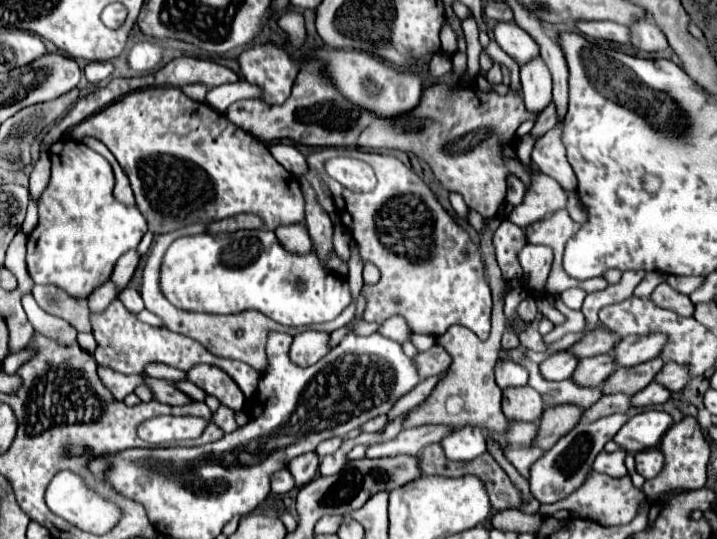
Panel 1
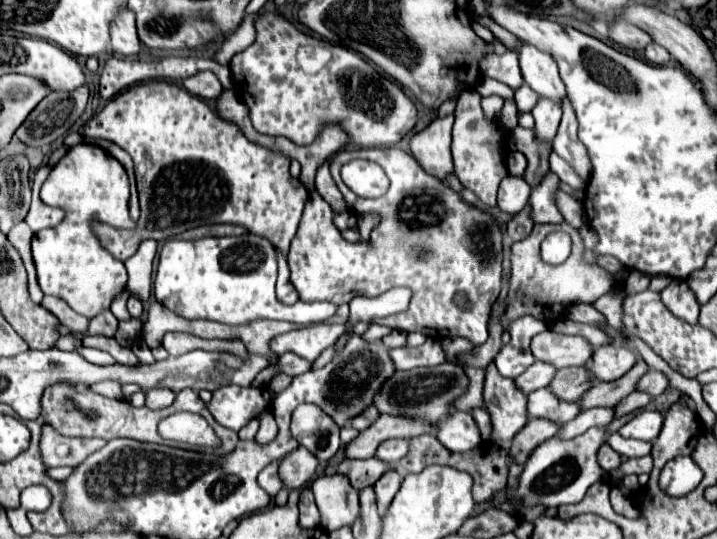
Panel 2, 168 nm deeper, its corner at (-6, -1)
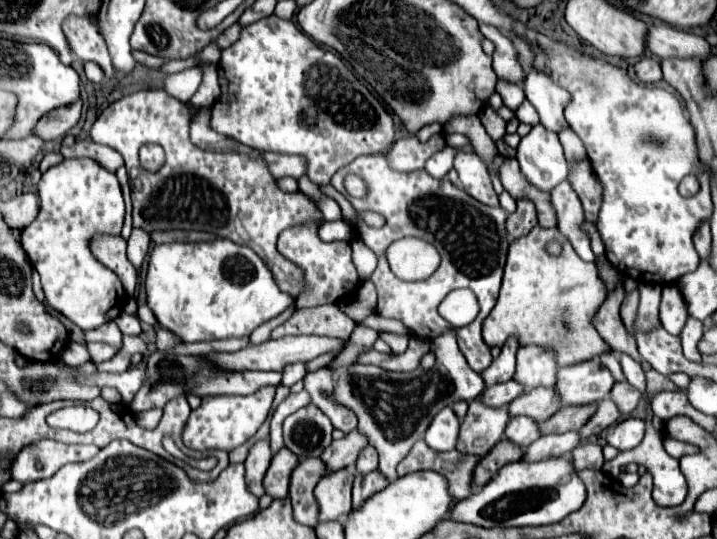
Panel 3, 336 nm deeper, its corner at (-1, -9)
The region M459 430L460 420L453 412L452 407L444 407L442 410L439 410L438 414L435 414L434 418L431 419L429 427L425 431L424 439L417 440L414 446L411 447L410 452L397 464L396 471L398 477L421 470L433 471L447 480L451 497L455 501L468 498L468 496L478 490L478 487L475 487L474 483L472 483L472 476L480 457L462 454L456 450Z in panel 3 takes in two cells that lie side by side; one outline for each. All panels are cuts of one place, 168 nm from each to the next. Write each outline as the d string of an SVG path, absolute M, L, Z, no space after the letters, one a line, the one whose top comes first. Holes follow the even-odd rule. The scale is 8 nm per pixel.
M444 407L431 419L427 431L425 431L424 442L432 450L446 452L456 449L459 436L460 420L457 418L452 407Z
M419 439L397 464L396 471L398 477L421 470L440 474L447 480L451 497L459 501L478 490L472 483L472 476L479 460L478 456L462 454L456 449L446 452L432 450L424 439Z

